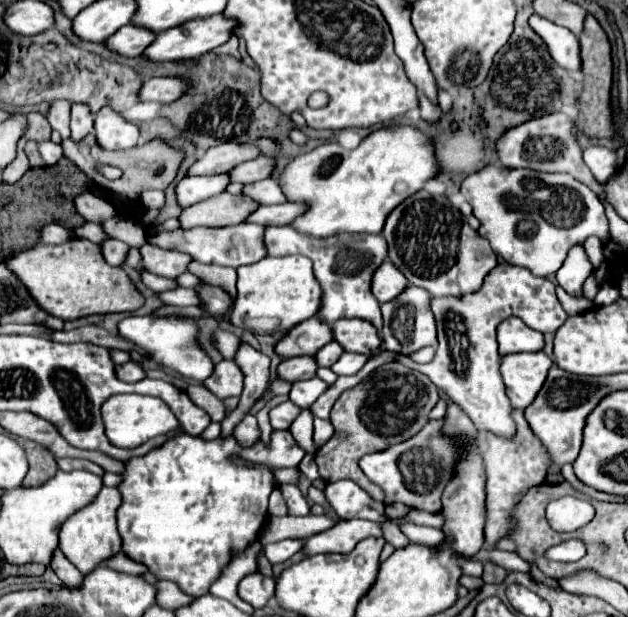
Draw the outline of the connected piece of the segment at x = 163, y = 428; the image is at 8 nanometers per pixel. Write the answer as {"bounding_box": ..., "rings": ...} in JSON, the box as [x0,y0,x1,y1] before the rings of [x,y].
{"bounding_box":[102,394,178,448],"rings":[[[116,394],[102,406],[106,436],[114,446],[120,448],[132,448],[132,438],[154,438],[160,434],[168,434],[178,428],[176,416],[172,416],[172,410],[154,396],[140,396],[140,394]]]}

